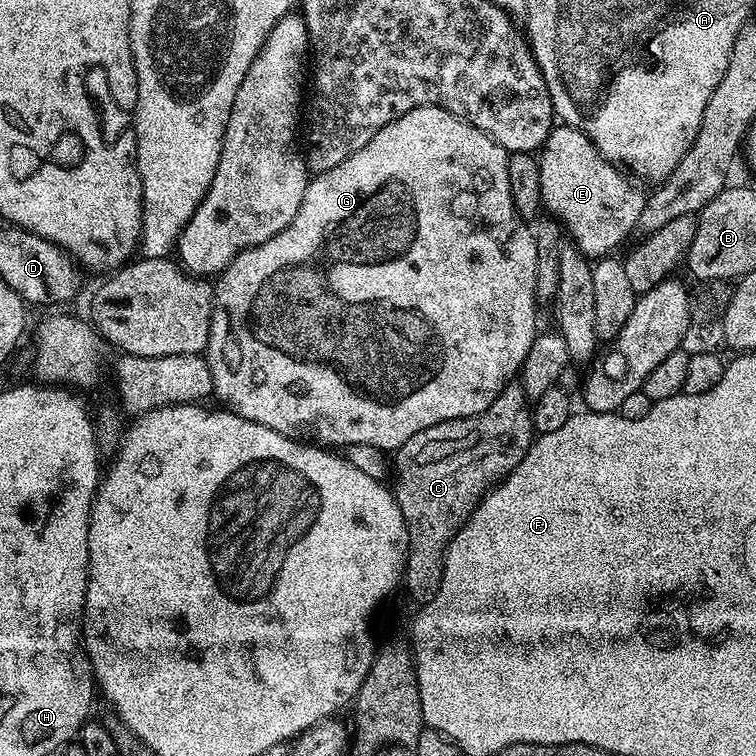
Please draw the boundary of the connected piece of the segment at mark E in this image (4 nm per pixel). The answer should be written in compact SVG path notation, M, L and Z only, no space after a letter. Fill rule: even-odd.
M563 122L557 123L548 131L546 142L544 143L543 148L539 149L538 159L540 161L540 173L542 174L542 205L546 209L547 215L560 221L565 233L570 237L571 243L576 245L576 248L582 255L589 258L603 258L609 254L615 253L617 251L615 248L627 238L632 230L634 232L637 229L637 226L640 223L640 215L644 209L645 197L642 195L642 192L640 196L639 190L631 184L633 181L629 179L617 165L608 161L608 159L593 146L590 142L590 138L586 138L586 134L582 134L577 128L572 128Z

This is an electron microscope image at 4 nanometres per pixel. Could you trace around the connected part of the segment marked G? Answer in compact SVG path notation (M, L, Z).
M418 106L414 110L410 110L410 114L402 114L402 118L382 126L382 130L378 130L378 134L374 134L374 138L370 138L370 142L366 142L366 146L362 146L362 150L354 150L354 154L350 154L350 158L338 162L338 166L325 172L315 173L308 181L306 194L302 198L302 206L298 206L298 214L294 214L290 226L286 226L266 242L238 252L235 258L225 266L224 271L219 273L217 280L220 281L215 281L212 289L212 321L210 322L210 334L206 349L206 359L210 366L212 391L215 399L220 399L224 403L221 405L227 411L235 412L237 416L246 418L250 422L258 422L292 440L311 442L313 445L327 446L332 450L345 450L356 443L366 443L367 446L376 446L383 450L399 450L407 440L414 438L414 434L418 434L430 426L441 424L447 420L482 414L482 410L486 410L495 402L502 389L517 379L520 367L524 365L526 354L530 354L530 346L538 335L538 329L536 329L538 305L534 294L538 254L534 250L531 227L518 214L518 210L514 206L514 198L510 198L510 178L506 174L508 153L497 140L475 128L469 120L463 120L450 114L450 110L438 106Z

